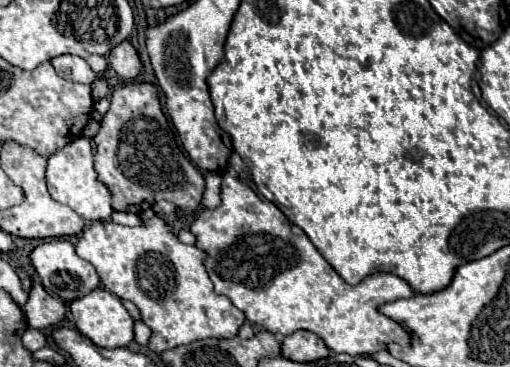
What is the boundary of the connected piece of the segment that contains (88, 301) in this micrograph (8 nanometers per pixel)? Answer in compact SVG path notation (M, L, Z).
M102 287L86 293L80 299L74 299L70 303L70 319L76 325L76 329L88 339L92 339L98 347L128 347L134 341L132 317L122 307L122 301Z

